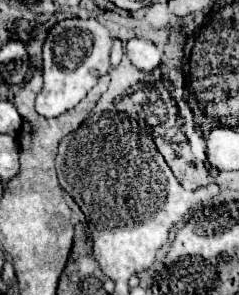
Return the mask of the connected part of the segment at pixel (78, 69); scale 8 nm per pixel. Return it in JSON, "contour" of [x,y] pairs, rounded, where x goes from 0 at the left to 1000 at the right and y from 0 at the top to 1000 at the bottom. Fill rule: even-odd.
{"contour":[[[272,64],[247,71],[197,119],[180,159],[180,302],[155,315],[146,376],[172,397],[247,397],[305,369],[406,275],[456,247],[464,119],[406,64]],[[305,214],[305,227],[289,227]]]}

